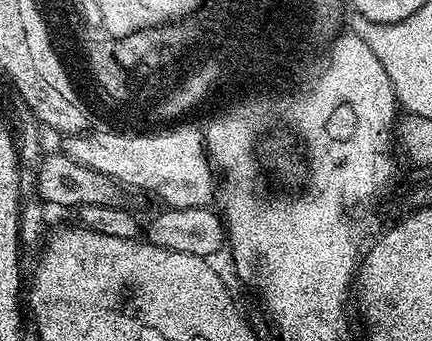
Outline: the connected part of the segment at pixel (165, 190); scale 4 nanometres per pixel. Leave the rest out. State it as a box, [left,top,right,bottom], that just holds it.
[63,127,218,209]

